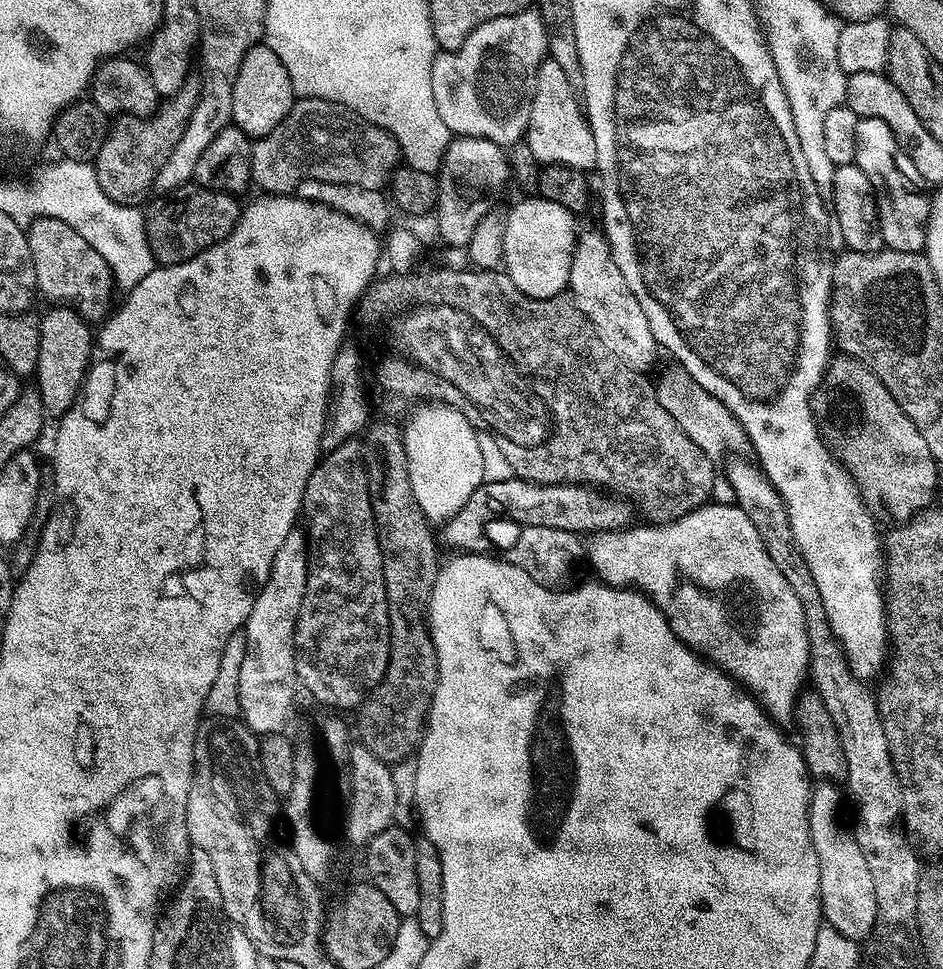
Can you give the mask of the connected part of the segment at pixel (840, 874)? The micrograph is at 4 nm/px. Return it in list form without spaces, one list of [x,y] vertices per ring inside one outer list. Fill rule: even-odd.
[[[820,782],[811,789],[808,802],[808,829],[814,842],[814,850],[820,863],[820,906],[823,919],[838,934],[857,942],[867,941],[876,921],[874,878],[870,878],[870,866],[858,850],[858,842],[847,827],[840,825],[836,803],[842,800],[842,792],[833,783]]]

